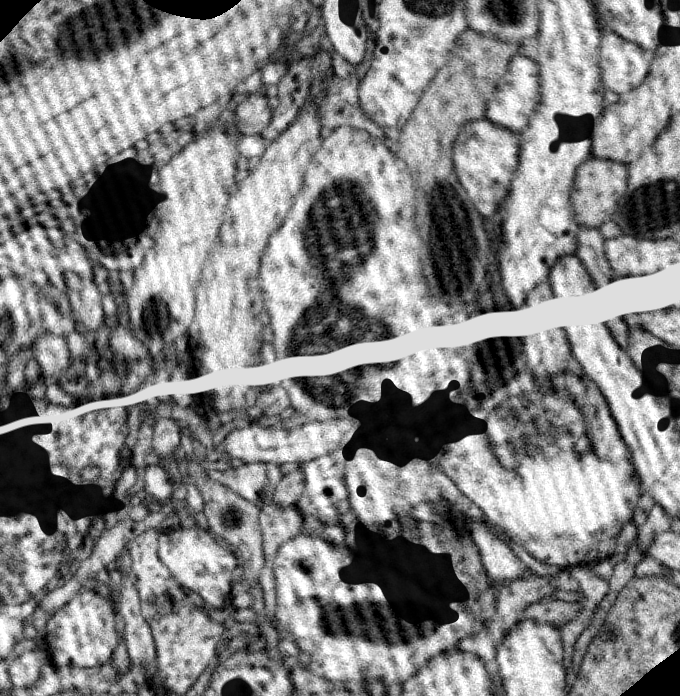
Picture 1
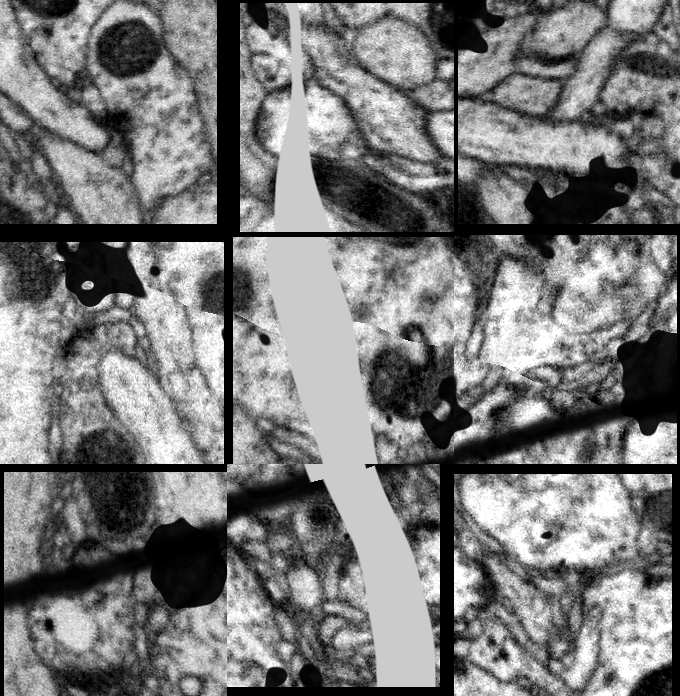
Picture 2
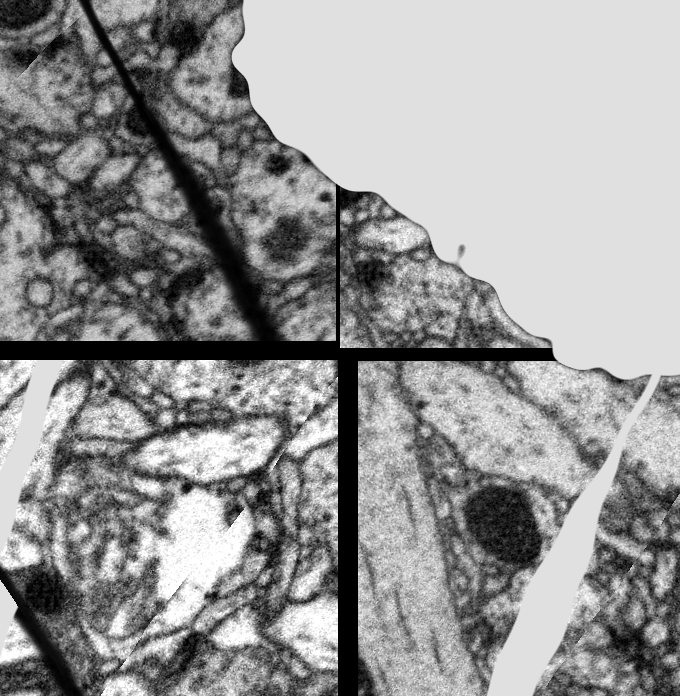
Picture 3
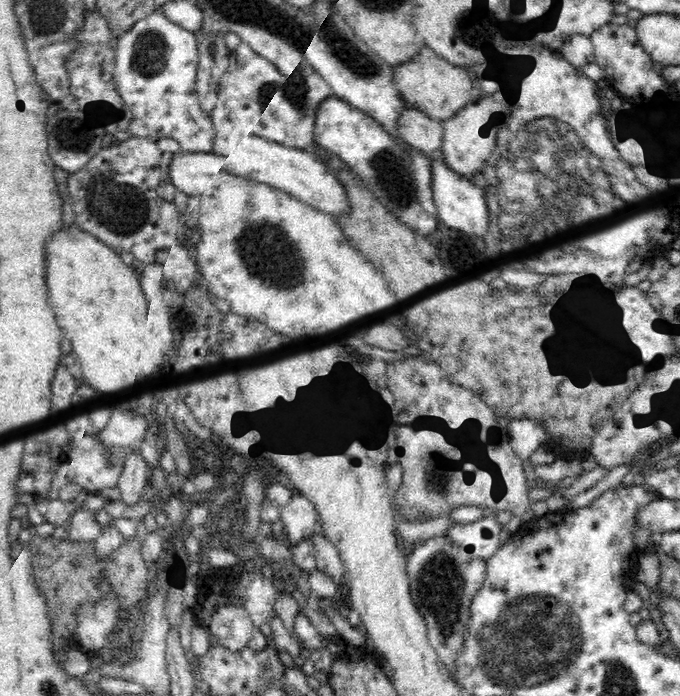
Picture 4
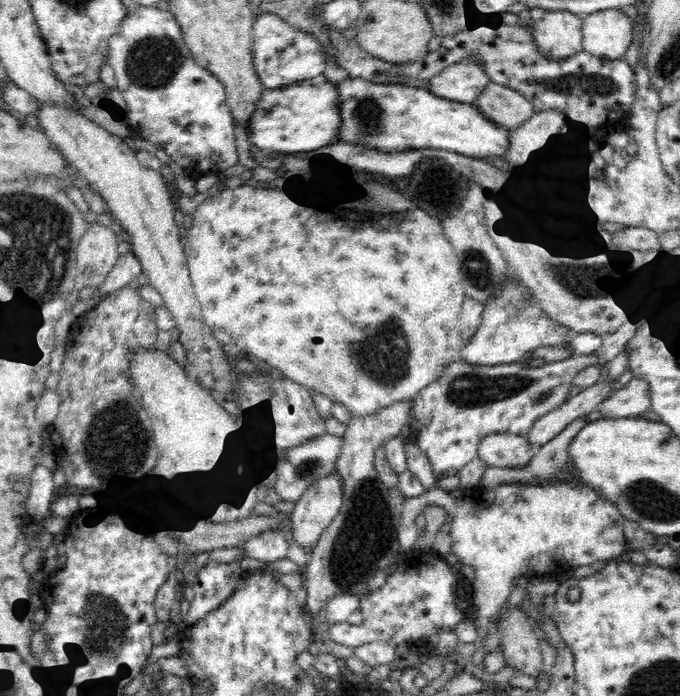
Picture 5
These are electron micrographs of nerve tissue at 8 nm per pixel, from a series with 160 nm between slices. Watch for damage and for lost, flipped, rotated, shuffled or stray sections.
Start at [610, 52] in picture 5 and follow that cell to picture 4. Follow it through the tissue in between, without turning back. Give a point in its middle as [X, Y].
[666, 40]

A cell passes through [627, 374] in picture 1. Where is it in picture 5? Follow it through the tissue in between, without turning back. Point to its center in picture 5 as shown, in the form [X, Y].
[392, 119]

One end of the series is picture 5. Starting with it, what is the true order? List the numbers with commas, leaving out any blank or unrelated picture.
5, 2, 1, 3, 4

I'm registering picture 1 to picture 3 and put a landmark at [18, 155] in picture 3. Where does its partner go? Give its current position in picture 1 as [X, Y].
[171, 415]

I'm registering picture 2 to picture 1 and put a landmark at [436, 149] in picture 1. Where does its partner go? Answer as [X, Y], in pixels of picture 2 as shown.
[264, 156]

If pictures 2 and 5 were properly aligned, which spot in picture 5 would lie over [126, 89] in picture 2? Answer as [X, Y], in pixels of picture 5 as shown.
[154, 97]

